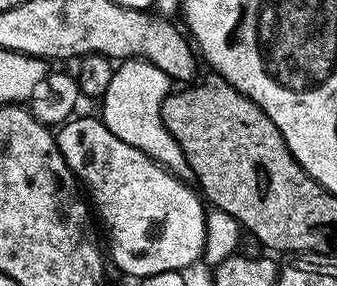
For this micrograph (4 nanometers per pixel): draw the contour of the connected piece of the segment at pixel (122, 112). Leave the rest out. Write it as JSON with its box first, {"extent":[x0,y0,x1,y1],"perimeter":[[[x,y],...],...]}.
{"extent":[102,59,192,179],"perimeter":[[[139,59],[119,62],[113,68],[110,87],[106,87],[102,98],[102,120],[106,128],[114,131],[118,139],[122,139],[122,143],[138,147],[138,151],[164,166],[175,177],[188,179],[192,177],[192,172],[186,163],[186,155],[182,155],[182,147],[178,147],[174,135],[166,131],[160,114],[162,103],[173,89],[174,83],[168,78],[166,71],[160,71],[158,67],[154,67],[154,63]]]}

